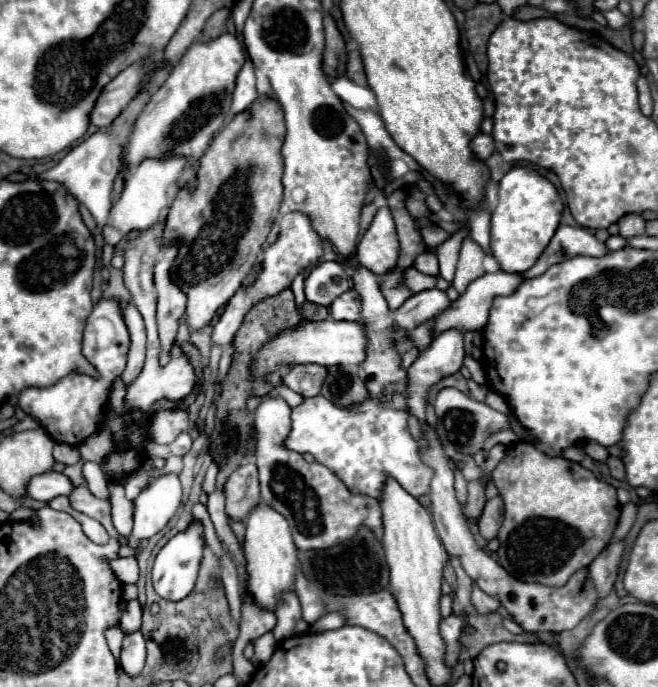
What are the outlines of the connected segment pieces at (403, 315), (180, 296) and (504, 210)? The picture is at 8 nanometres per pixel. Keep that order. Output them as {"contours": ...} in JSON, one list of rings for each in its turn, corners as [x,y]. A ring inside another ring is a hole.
{"contours":[[[[422,290],[418,294],[412,294],[396,312],[394,312],[394,324],[404,330],[412,330],[426,320],[432,320],[436,314],[440,314],[444,308],[448,308],[450,300],[446,292],[442,290]]],[[[172,244],[166,252],[162,252],[162,258],[158,260],[154,268],[154,284],[158,290],[158,332],[160,332],[160,342],[162,342],[162,354],[160,354],[160,364],[168,364],[170,360],[170,348],[178,332],[180,318],[186,308],[186,296],[172,284],[168,270],[176,258],[176,244]]],[[[514,166],[500,180],[498,206],[492,212],[492,240],[490,252],[500,264],[502,272],[520,274],[534,266],[542,250],[548,246],[552,232],[556,232],[562,214],[562,200],[552,182],[542,178],[528,166]]]]}

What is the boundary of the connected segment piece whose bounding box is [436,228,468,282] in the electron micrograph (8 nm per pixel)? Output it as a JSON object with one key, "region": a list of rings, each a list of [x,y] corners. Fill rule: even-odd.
{"region":[[[460,228],[444,244],[440,244],[436,248],[436,256],[438,256],[438,262],[440,262],[440,276],[448,282],[452,282],[452,278],[454,278],[454,268],[456,268],[460,244],[466,238],[466,234],[468,234],[468,228]]]}

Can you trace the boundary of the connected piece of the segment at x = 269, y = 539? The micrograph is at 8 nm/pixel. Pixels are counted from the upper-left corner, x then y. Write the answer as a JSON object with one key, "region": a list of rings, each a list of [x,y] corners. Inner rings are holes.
{"region":[[[258,504],[246,518],[246,540],[244,554],[248,562],[248,590],[254,596],[256,604],[262,608],[274,610],[282,592],[290,590],[296,580],[296,556],[298,550],[294,546],[288,520],[276,512],[270,504]]]}

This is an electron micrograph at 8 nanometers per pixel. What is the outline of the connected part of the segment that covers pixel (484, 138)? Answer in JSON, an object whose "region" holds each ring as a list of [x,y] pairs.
{"region":[[[476,134],[472,140],[470,140],[470,150],[472,150],[472,156],[476,160],[488,160],[488,156],[494,152],[494,144],[492,144],[492,138],[488,134]]]}

